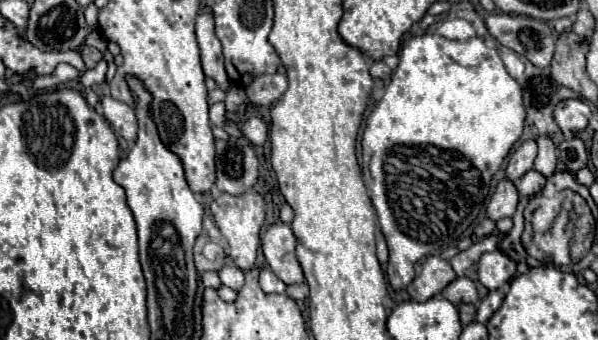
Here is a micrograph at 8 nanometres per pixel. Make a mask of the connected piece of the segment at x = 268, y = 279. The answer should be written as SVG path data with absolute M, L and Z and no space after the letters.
M263 267L261 269L261 275L259 275L259 285L265 293L285 293L287 285L269 269L269 267Z

